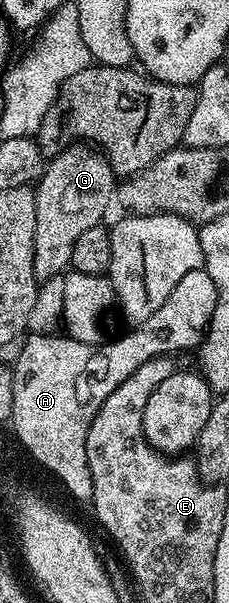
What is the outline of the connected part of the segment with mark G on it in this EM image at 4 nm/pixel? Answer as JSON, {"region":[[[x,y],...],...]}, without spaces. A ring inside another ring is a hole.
{"region":[[[74,144],[46,161],[35,193],[33,275],[44,280],[64,275],[75,240],[79,240],[80,234],[87,232],[87,228],[102,225],[101,217],[109,206],[109,198],[111,202],[115,194],[113,167],[109,159],[92,145]]]}

